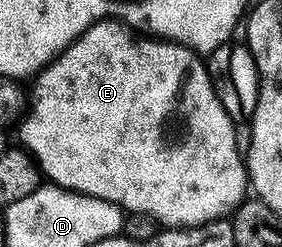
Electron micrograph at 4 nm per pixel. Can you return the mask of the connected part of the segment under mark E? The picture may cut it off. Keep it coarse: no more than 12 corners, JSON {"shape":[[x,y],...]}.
{"shape":[[98,20],[34,77],[56,188],[199,228],[249,192],[204,57]]}

